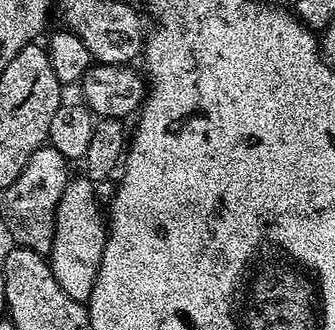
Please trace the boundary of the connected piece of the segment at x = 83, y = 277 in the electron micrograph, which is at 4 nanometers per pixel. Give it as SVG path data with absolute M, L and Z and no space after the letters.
M84 174L70 177L56 206L55 238L52 239L52 250L47 256L49 268L59 286L71 298L84 304L88 303L94 288L108 236L107 220L95 198L95 188L94 181Z

